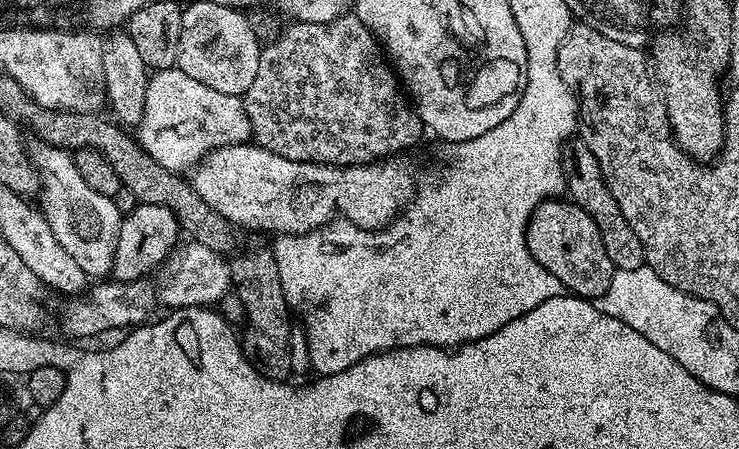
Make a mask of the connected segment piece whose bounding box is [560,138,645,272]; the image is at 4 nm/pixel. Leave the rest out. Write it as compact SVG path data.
M576 138L563 145L560 154L560 168L564 171L564 183L571 203L586 210L586 214L594 218L594 226L598 226L598 234L602 234L602 246L606 246L606 254L610 254L613 269L626 272L644 266L642 242L638 242L638 234L630 230L630 222L622 218L622 210L618 210L618 202L614 202L614 194L610 194L602 178L598 158L590 154L583 140Z

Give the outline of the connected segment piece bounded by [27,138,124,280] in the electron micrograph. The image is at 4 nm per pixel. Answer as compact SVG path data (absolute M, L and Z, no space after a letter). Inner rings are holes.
M39 138L31 139L27 145L28 157L40 175L40 210L52 234L88 278L98 280L107 277L112 271L117 236L124 217L116 204L118 202L88 186L69 149L56 147Z

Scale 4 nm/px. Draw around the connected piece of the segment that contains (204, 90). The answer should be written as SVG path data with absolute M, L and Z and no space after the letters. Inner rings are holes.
M178 67L167 68L161 72L153 71L148 82L149 104L144 107L144 113L138 125L138 143L144 147L154 158L154 162L176 162L174 156L190 156L190 160L199 158L203 161L205 156L217 152L219 148L225 148L231 144L245 143L252 136L250 118L244 109L244 101L239 96L231 96L213 87L204 86L195 78L190 78Z

